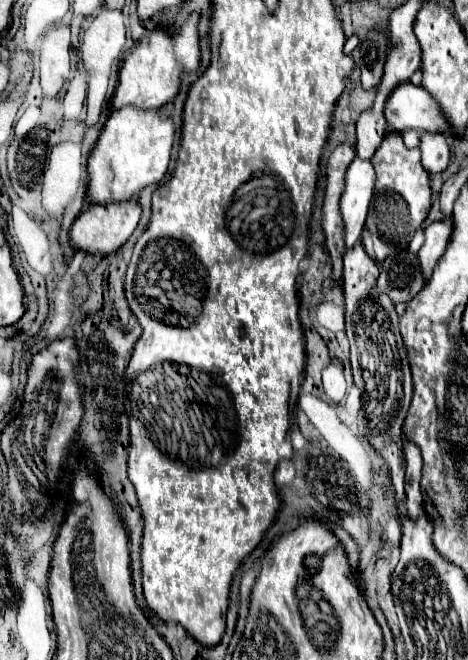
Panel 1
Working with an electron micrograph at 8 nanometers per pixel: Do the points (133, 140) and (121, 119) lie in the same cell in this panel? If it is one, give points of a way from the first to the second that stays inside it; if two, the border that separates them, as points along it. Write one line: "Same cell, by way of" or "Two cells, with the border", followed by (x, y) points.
Same cell, by way of (132, 141)

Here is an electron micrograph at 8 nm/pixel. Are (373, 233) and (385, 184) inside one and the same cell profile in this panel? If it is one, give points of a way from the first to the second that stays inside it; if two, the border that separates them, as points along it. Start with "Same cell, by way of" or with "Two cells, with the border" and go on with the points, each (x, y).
Same cell, by way of (373, 229)

